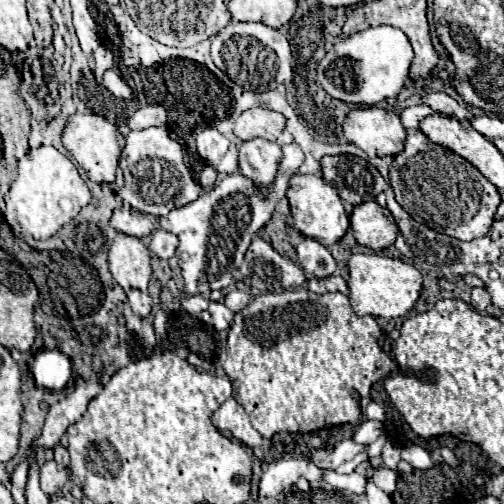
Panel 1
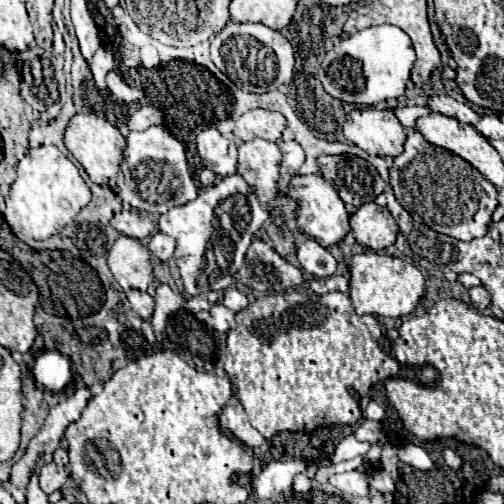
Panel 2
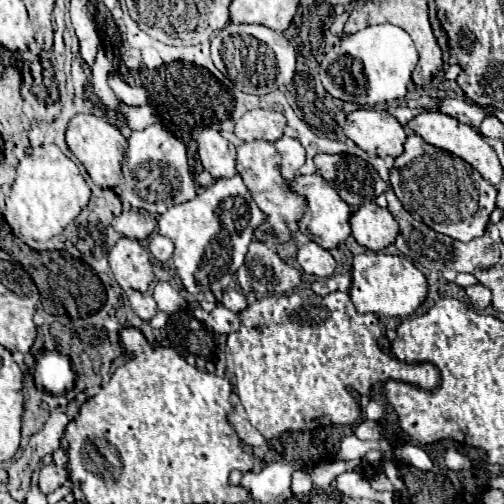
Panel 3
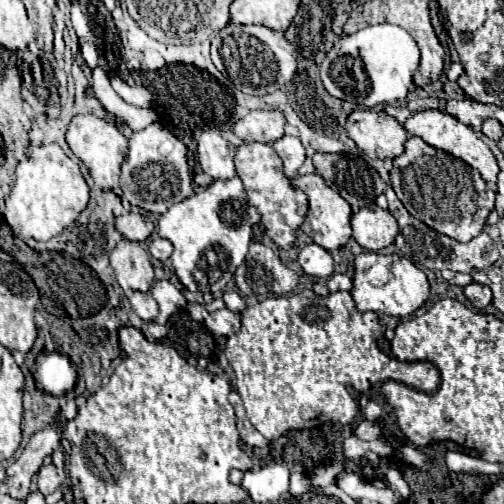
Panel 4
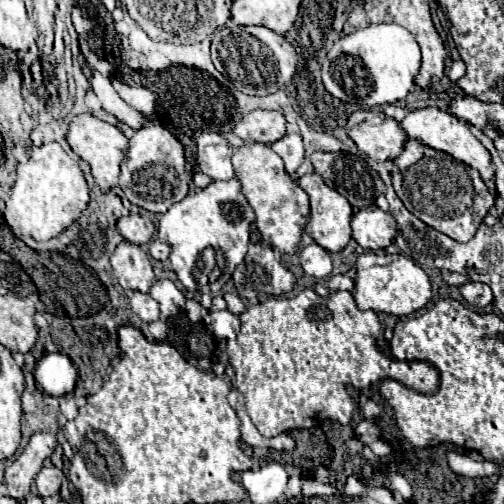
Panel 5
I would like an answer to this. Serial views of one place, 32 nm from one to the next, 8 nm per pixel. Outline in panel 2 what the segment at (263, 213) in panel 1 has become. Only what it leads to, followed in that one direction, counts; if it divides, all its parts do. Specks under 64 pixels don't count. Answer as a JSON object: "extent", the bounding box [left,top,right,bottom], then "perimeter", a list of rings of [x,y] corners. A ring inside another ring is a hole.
{"extent":[158,140,304,296],"perimeter":[[[280,140],[278,148],[284,148],[280,164],[280,192],[288,190],[288,182],[298,174],[298,168],[304,164],[304,150],[296,140]],[[240,174],[218,178],[214,186],[204,188],[196,200],[170,208],[166,214],[162,214],[158,228],[176,240],[174,260],[180,270],[184,290],[192,296],[208,290],[222,294],[236,280],[234,276],[244,262],[254,232],[268,218],[268,210],[258,204],[252,188]]]}

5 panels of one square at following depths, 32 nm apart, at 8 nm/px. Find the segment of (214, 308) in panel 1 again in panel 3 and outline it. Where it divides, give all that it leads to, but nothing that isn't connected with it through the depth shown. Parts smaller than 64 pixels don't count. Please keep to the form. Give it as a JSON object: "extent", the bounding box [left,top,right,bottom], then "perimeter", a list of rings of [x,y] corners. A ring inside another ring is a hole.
{"extent":[210,306,240,335],"perimeter":[[[222,306],[222,308],[214,308],[210,314],[212,314],[212,324],[210,325],[217,335],[228,335],[240,326],[238,314],[230,312],[230,310],[224,308],[224,306]]]}

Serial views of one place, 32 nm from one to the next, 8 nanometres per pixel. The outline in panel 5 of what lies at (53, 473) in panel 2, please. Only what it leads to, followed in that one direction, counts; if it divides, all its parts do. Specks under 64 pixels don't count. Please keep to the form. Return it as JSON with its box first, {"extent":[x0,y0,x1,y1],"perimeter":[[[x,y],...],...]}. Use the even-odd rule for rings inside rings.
{"extent":[36,466,64,496],"perimeter":[[[48,466],[48,468],[42,468],[38,472],[38,478],[36,478],[36,492],[38,496],[54,496],[60,492],[60,484],[64,480],[64,472],[58,470],[56,466]]]}

